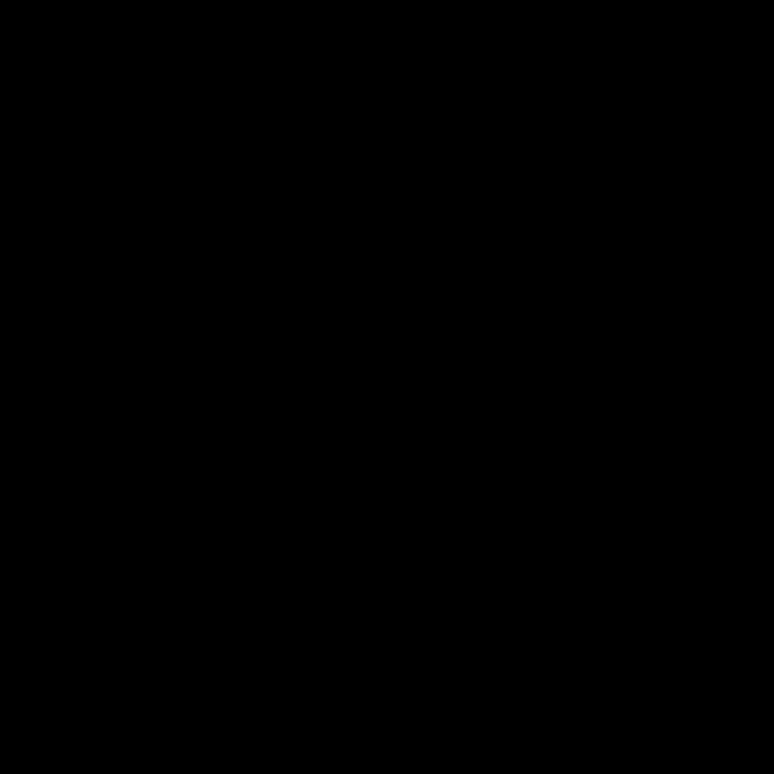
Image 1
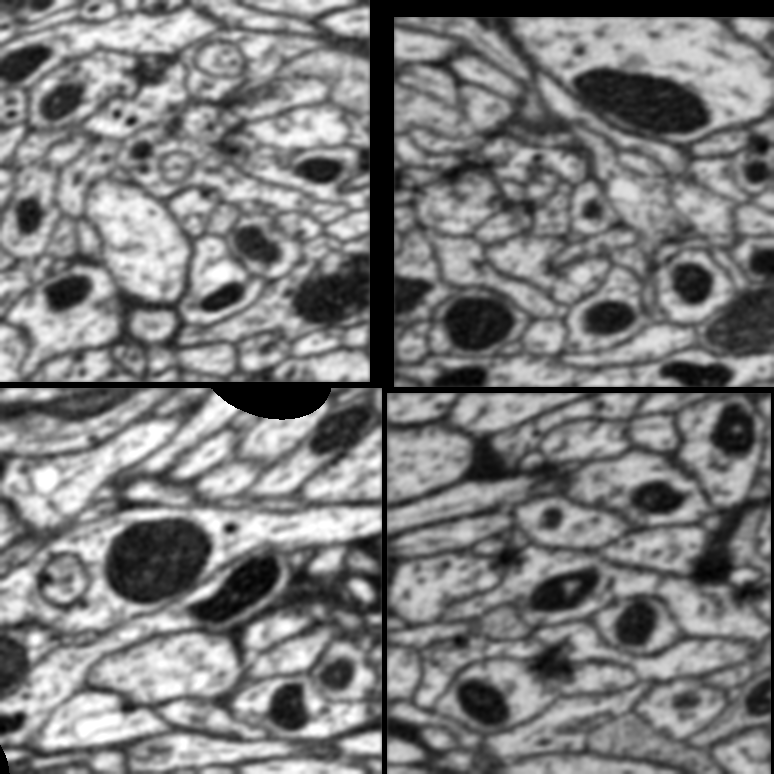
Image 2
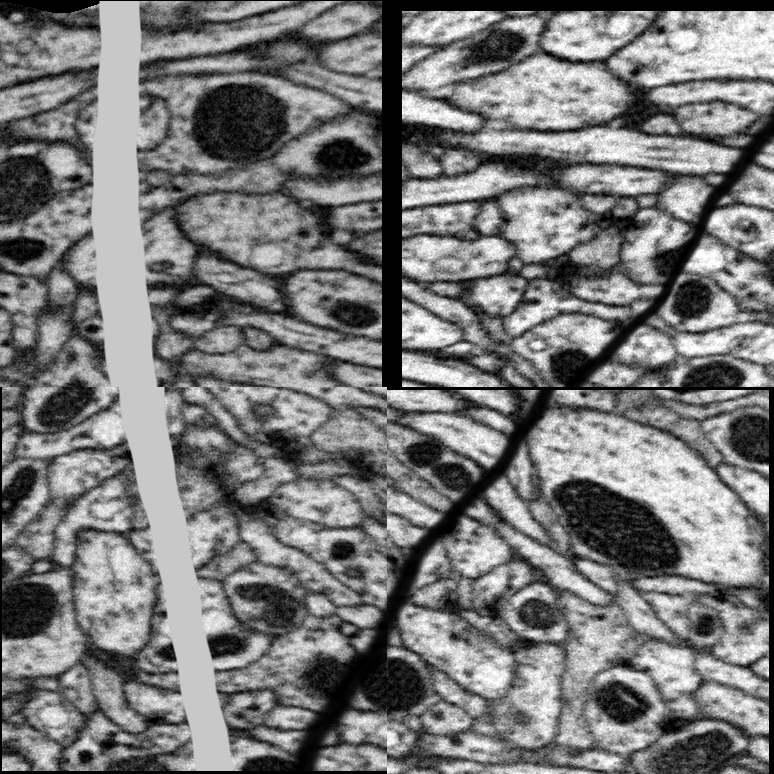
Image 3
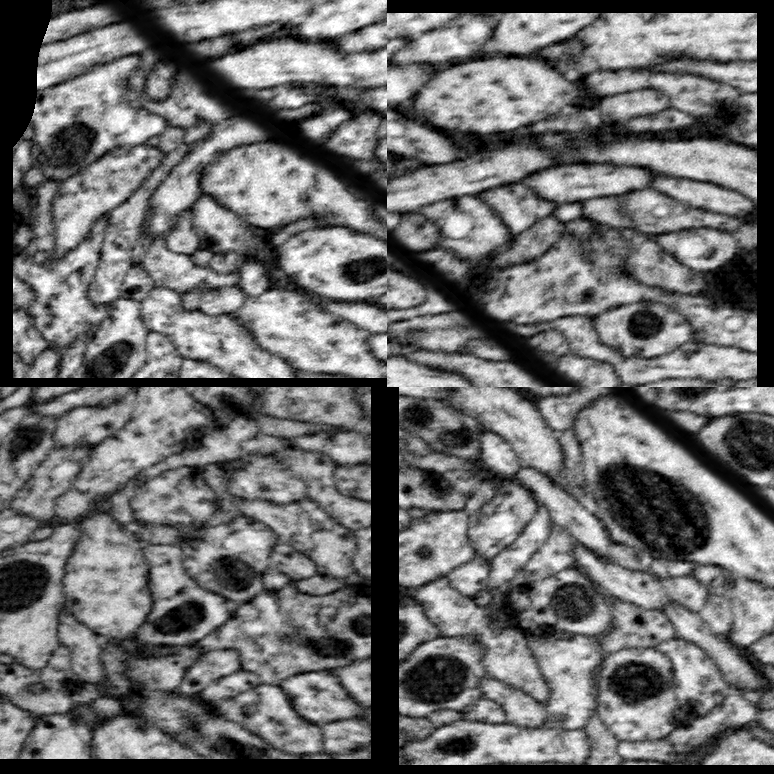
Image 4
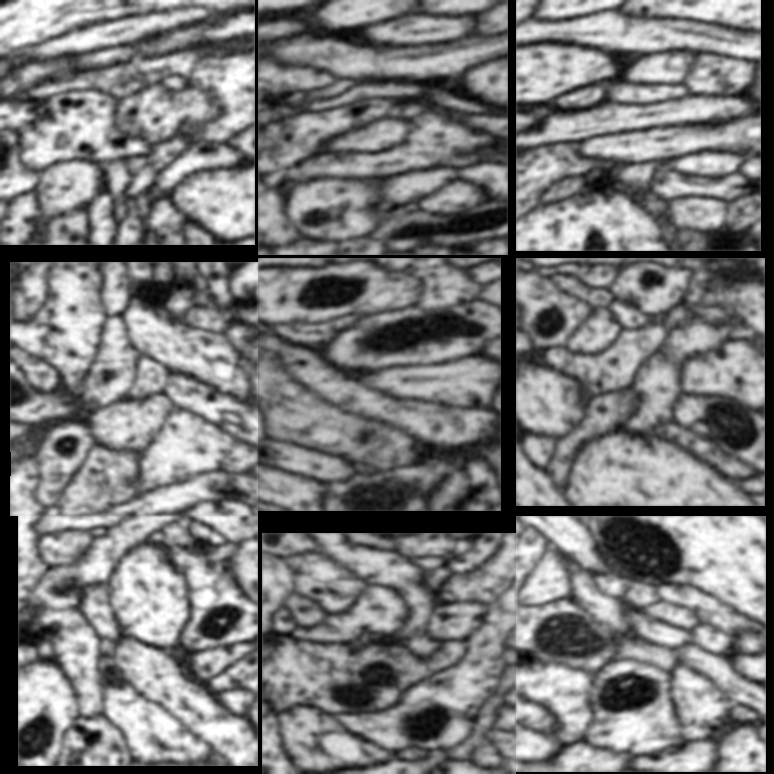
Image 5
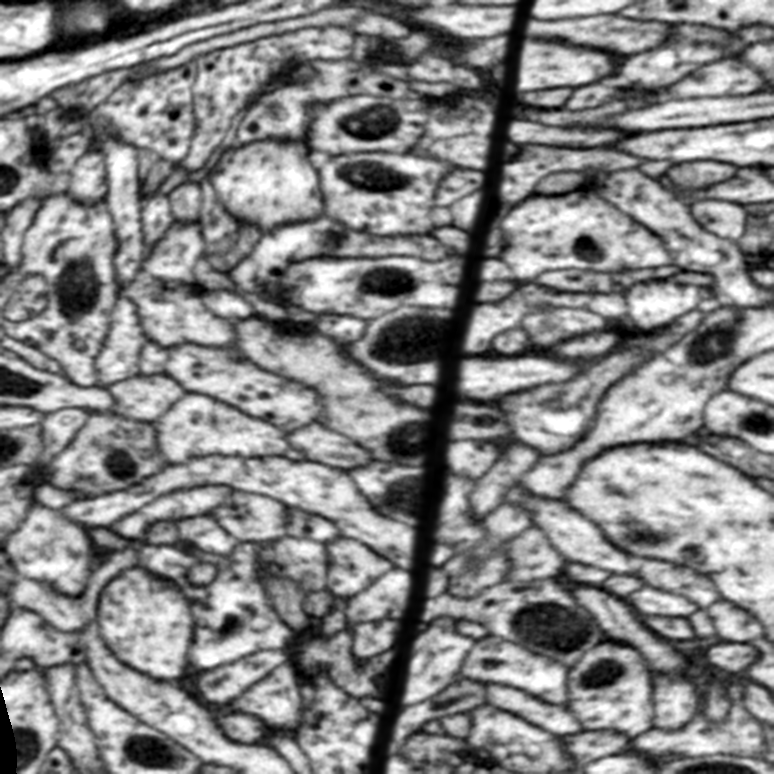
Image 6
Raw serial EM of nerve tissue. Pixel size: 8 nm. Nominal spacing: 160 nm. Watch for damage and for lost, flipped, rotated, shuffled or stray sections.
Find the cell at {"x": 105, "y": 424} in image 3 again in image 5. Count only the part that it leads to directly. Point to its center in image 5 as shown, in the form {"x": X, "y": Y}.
{"x": 152, "y": 375}

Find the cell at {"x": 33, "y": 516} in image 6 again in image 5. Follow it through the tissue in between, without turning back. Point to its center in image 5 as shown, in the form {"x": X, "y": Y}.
{"x": 64, "y": 547}

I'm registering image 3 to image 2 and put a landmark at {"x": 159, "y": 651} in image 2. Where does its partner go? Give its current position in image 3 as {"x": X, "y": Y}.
{"x": 224, "y": 217}

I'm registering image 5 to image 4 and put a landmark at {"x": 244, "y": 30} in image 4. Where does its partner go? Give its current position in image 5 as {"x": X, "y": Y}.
{"x": 246, "y": 12}

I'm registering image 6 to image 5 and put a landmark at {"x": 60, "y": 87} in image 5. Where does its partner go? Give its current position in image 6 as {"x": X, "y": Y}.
{"x": 87, "y": 91}

